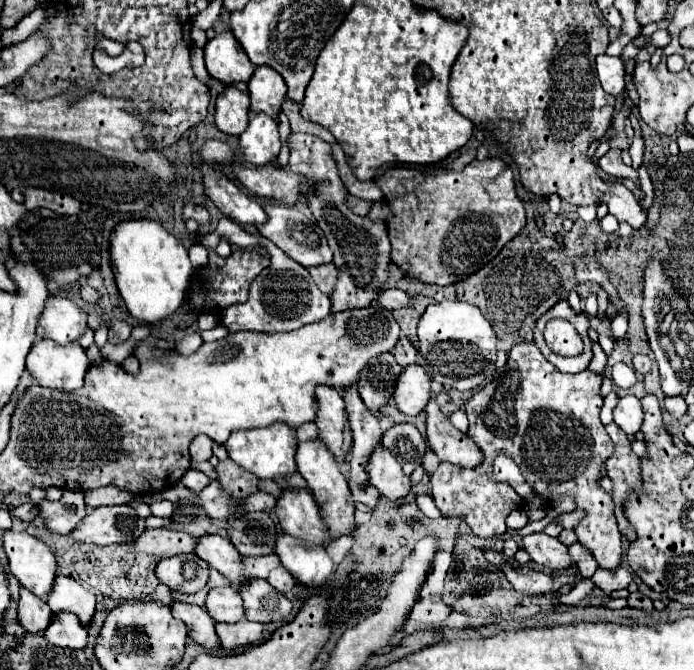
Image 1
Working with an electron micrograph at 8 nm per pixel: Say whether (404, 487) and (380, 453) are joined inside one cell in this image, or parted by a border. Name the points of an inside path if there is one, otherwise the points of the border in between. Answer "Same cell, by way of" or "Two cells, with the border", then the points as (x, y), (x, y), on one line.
Same cell, by way of (389, 472)

